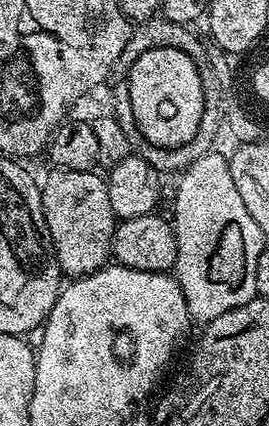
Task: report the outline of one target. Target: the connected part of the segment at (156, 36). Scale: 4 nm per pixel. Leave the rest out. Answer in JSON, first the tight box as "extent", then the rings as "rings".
{"extent":[110,16,227,174],"rings":[[[154,16],[152,18],[146,18],[140,23],[136,23],[131,29],[126,43],[126,47],[123,48],[119,54],[118,67],[123,70],[128,70],[133,66],[135,60],[139,58],[143,53],[149,51],[151,48],[179,48],[180,51],[187,52],[192,59],[195,60],[197,70],[200,72],[200,80],[204,86],[204,110],[203,117],[199,122],[199,128],[196,129],[195,136],[187,144],[176,146],[174,148],[155,146],[146,140],[138,131],[138,126],[135,124],[134,112],[131,109],[131,98],[127,90],[121,90],[113,96],[113,102],[111,104],[110,111],[113,118],[115,118],[126,133],[130,151],[137,154],[141,159],[147,161],[158,173],[167,174],[167,172],[184,171],[184,169],[195,160],[201,159],[205,154],[212,153],[214,149],[214,142],[217,136],[218,126],[226,125],[227,115],[225,116],[225,102],[227,102],[227,96],[221,90],[217,90],[217,71],[216,63],[214,61],[214,55],[222,51],[218,46],[214,45],[212,41],[202,40],[198,36],[191,32],[192,29],[188,26],[176,24],[174,21],[167,20],[164,16]]]}

